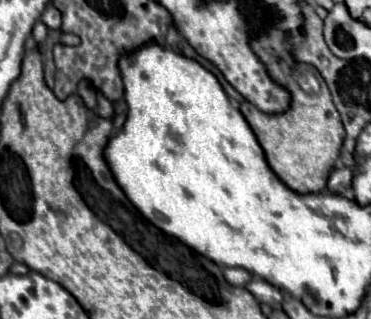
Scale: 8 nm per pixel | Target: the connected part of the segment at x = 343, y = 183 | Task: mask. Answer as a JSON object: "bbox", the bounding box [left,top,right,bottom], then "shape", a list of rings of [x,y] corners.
{"bbox":[328,166,352,194],"shape":[[[340,166],[336,168],[332,174],[330,174],[330,180],[328,180],[328,188],[336,194],[352,194],[352,168],[346,168],[346,166]]]}

